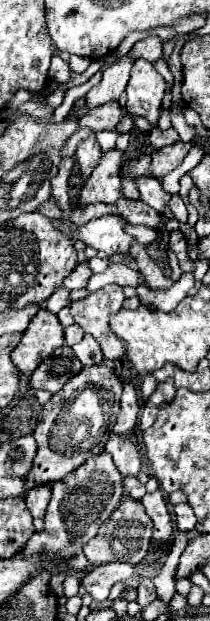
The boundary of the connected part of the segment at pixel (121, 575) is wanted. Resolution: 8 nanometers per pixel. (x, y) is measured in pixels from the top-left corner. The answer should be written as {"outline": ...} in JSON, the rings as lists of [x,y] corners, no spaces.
{"outline":[[[104,564],[82,574],[80,584],[94,600],[106,600],[114,584],[128,584],[136,576],[132,564]]]}

